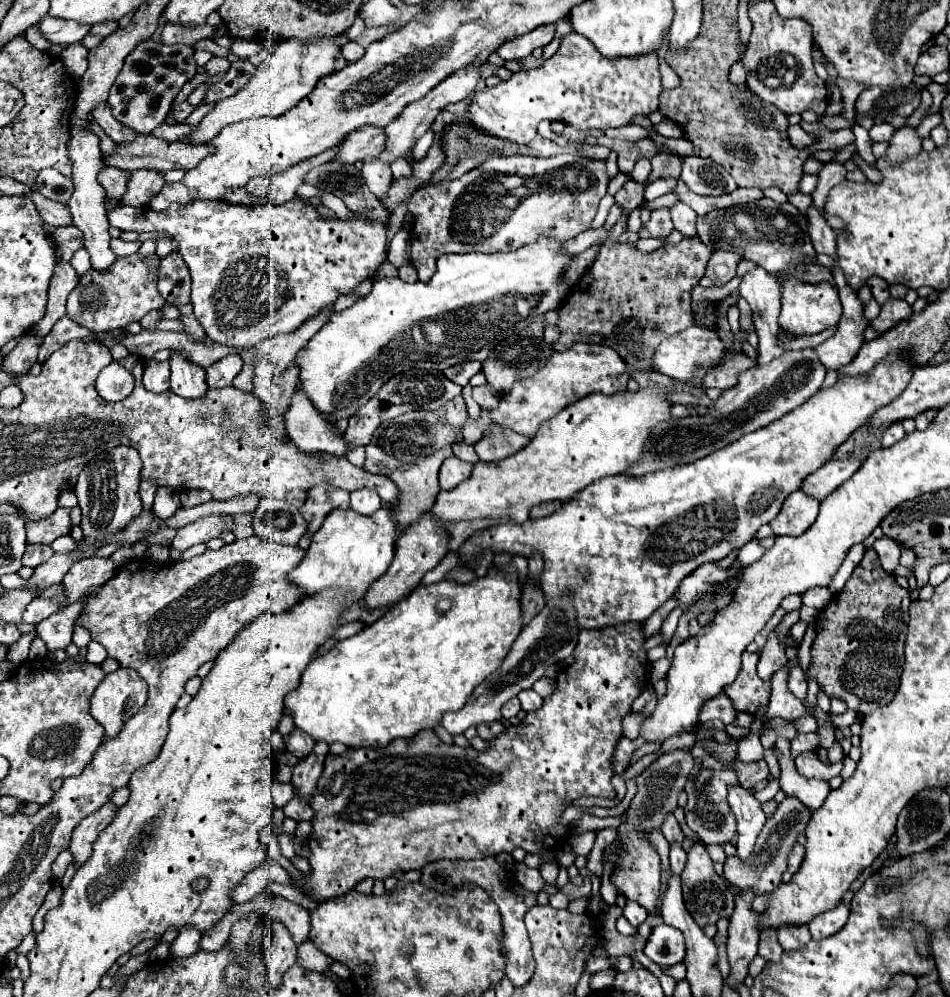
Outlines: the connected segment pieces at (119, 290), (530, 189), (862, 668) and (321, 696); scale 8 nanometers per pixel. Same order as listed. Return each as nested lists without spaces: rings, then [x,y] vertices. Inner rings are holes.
[[[128,255],[128,257],[118,257],[112,269],[108,271],[90,269],[84,277],[80,277],[80,283],[68,297],[68,311],[66,311],[68,317],[80,327],[86,327],[94,333],[126,327],[132,321],[140,321],[144,313],[164,307],[164,299],[156,289],[158,265],[160,265],[158,255],[152,255],[148,259],[142,259],[138,255]]]
[[[554,155],[554,157],[500,157],[488,159],[484,165],[476,167],[474,171],[462,175],[454,181],[442,181],[436,185],[428,185],[418,189],[412,199],[408,201],[408,211],[414,215],[412,225],[412,265],[418,271],[420,281],[428,281],[436,271],[436,259],[444,253],[496,253],[518,249],[520,245],[532,243],[540,233],[546,233],[554,239],[572,239],[578,233],[586,231],[592,225],[600,199],[606,195],[608,189],[608,175],[604,161],[588,161],[578,155]],[[514,175],[516,183],[514,189],[506,185],[508,177]]]
[[[866,549],[844,589],[832,597],[816,619],[812,661],[804,677],[816,679],[830,699],[840,699],[848,709],[862,715],[890,703],[900,683],[910,603],[910,589],[900,587],[894,575],[882,569],[874,549]]]
[[[512,563],[508,567],[504,567],[502,571],[492,567],[486,577],[476,579],[470,585],[460,585],[460,583],[454,583],[450,579],[444,579],[444,581],[438,581],[438,583],[428,585],[428,587],[418,587],[406,599],[402,599],[398,605],[394,605],[376,623],[364,627],[358,635],[340,641],[328,653],[318,655],[316,659],[312,659],[312,663],[302,673],[302,681],[300,681],[298,689],[294,689],[292,693],[288,693],[284,697],[284,707],[292,715],[294,725],[298,729],[302,729],[304,733],[308,733],[314,741],[324,741],[328,745],[338,741],[338,743],[344,743],[346,747],[354,747],[354,749],[358,749],[362,745],[364,747],[384,747],[384,745],[388,745],[394,739],[414,737],[422,729],[432,729],[434,725],[440,723],[444,713],[458,711],[468,701],[468,697],[474,691],[474,687],[480,685],[490,673],[494,673],[500,667],[500,661],[510,651],[510,647],[512,647],[514,639],[518,637],[518,633],[520,633],[520,587],[518,587],[518,571],[516,571],[516,567]]]

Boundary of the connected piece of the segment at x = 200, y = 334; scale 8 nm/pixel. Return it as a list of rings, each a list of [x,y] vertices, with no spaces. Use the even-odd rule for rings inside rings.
[[[190,315],[190,317],[180,317],[182,321],[184,321],[184,327],[186,327],[186,333],[190,335],[190,337],[194,337],[194,341],[204,341],[204,329],[198,325],[198,321],[196,321],[196,317],[194,315]]]

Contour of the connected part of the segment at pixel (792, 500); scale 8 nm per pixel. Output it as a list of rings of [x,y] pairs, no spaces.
[[[794,491],[786,497],[778,517],[770,521],[770,527],[776,535],[800,535],[804,533],[818,517],[818,505],[814,497],[808,497],[804,491]]]

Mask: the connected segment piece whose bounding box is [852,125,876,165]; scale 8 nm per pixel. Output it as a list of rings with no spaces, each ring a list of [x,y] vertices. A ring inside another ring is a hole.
[[[854,125],[852,127],[852,131],[854,131],[854,135],[856,135],[856,151],[860,153],[860,157],[866,161],[866,163],[870,163],[870,165],[876,165],[876,157],[872,155],[872,145],[874,145],[874,141],[870,139],[870,133],[864,129],[864,127],[860,127],[860,125]]]

